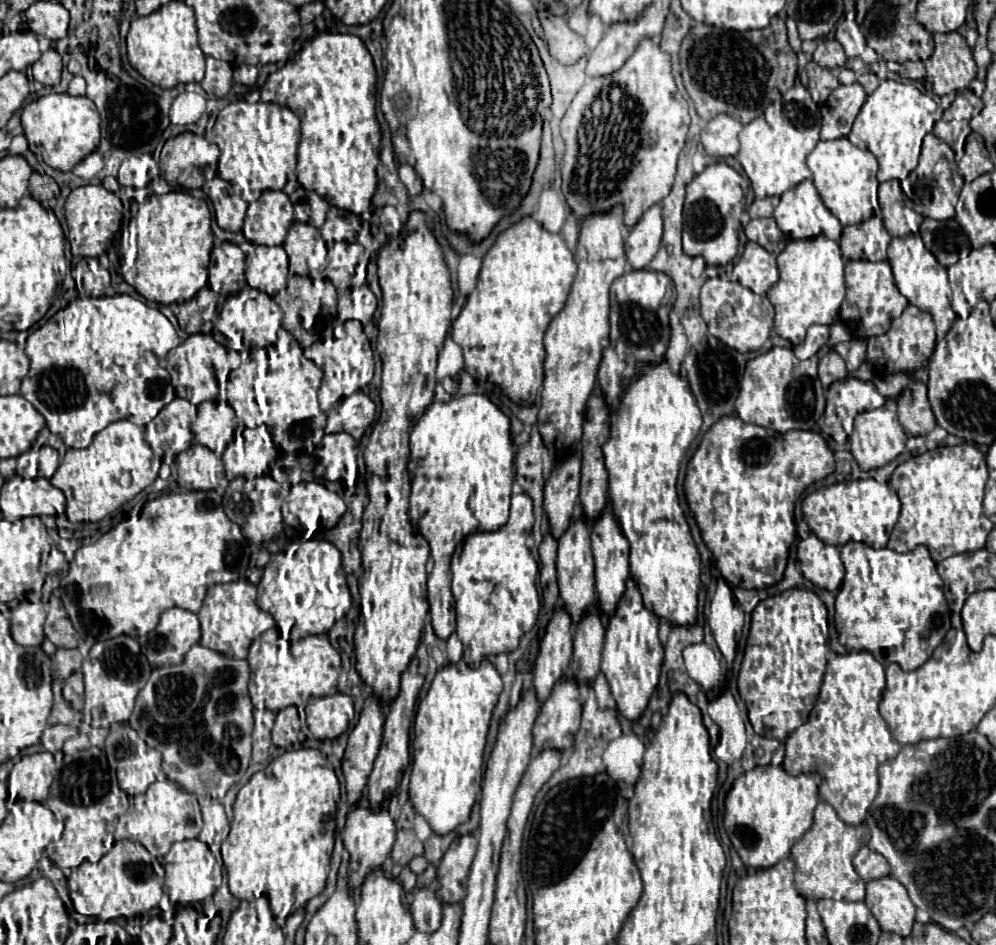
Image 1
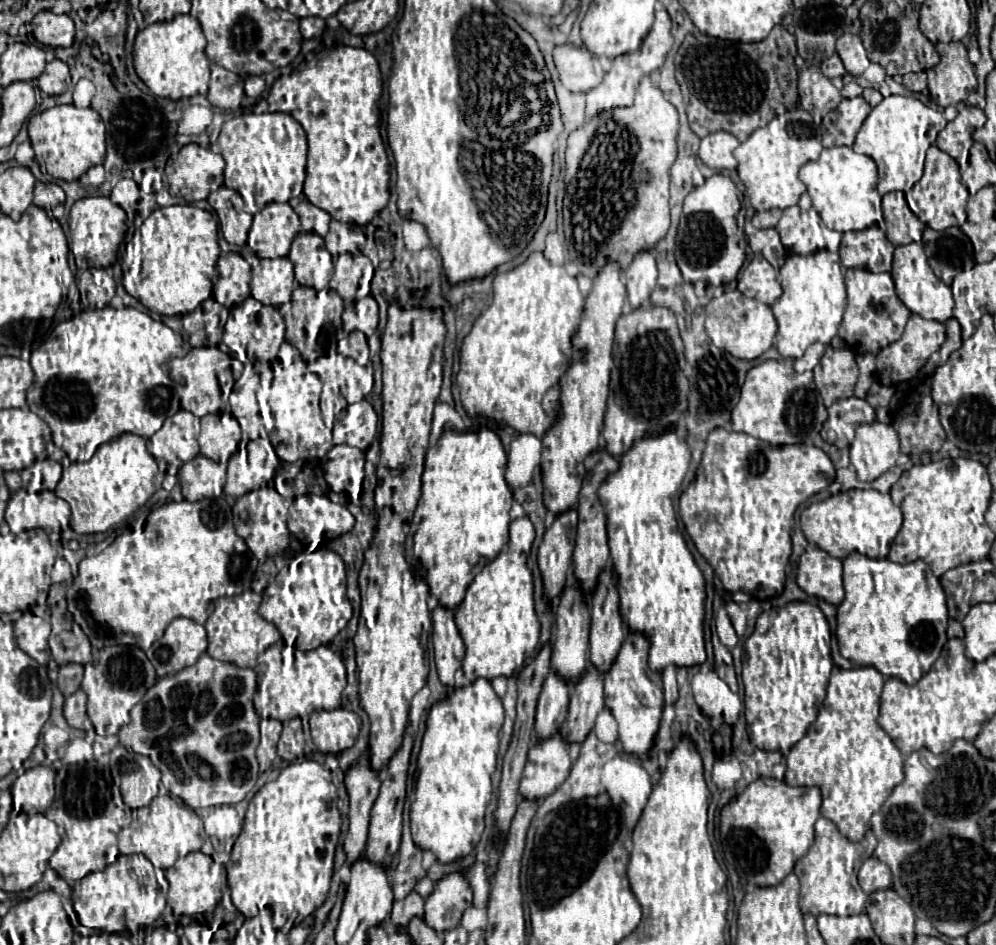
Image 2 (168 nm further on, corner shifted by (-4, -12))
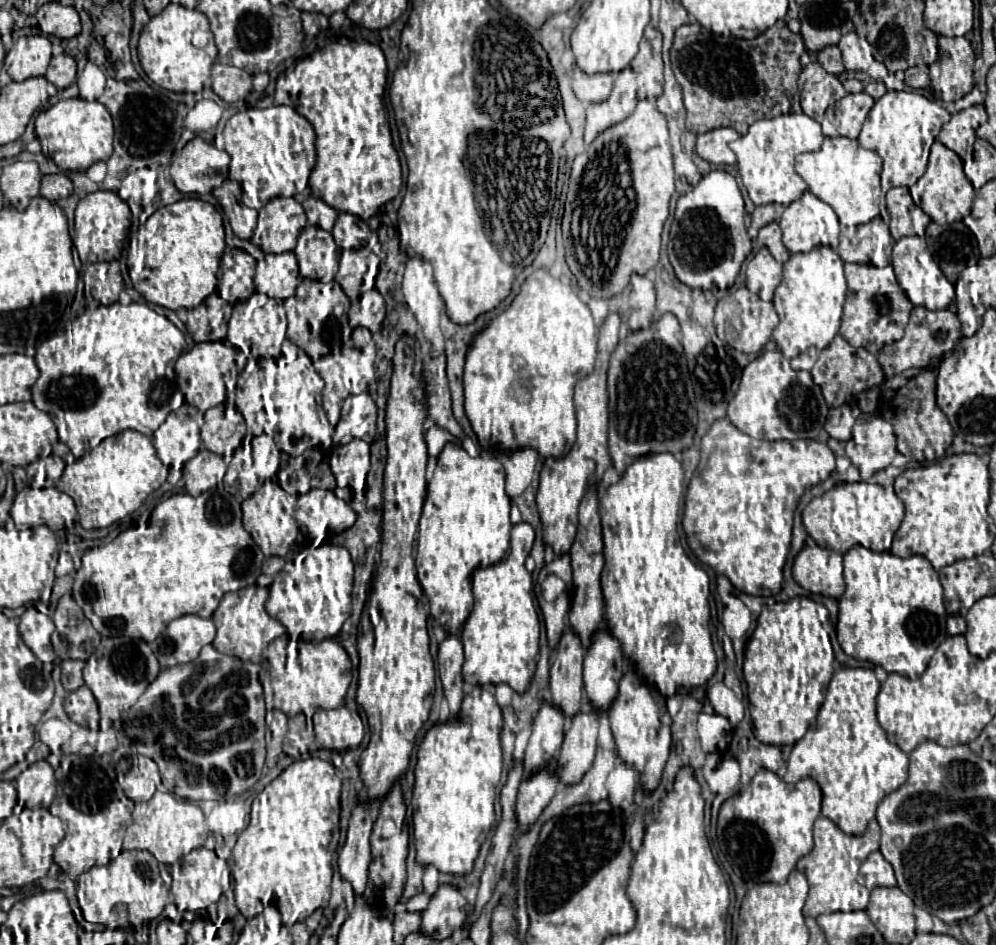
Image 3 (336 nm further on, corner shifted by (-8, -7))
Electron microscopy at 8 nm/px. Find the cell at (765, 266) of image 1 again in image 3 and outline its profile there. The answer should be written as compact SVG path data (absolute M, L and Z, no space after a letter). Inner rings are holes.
M762 248L746 266L746 286L762 300L772 300L774 290L782 282L782 264L772 258L772 254Z

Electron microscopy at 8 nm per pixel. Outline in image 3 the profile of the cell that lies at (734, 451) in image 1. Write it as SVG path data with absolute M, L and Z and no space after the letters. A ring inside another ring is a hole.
M716 420L702 438L702 460L688 484L684 508L684 532L696 558L728 576L728 580L744 594L774 596L782 588L782 568L792 539L794 510L804 490L824 482L836 468L832 450L818 440L778 440L760 442L734 428L728 420Z

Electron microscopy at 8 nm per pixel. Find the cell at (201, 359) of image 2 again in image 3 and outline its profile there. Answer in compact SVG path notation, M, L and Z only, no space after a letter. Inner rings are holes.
M202 342L196 344L190 352L182 354L176 360L176 376L178 376L178 386L186 398L186 402L190 406L196 406L200 412L206 412L212 406L218 406L220 402L226 400L226 386L222 380L222 372L220 372L220 358L224 352L224 344L222 342Z

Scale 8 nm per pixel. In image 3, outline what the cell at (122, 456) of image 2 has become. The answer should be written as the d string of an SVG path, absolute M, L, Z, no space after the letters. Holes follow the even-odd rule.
M124 430L102 440L98 448L66 466L56 488L74 498L82 528L106 528L112 522L122 520L130 512L138 510L148 494L164 484L169 471L156 456L156 448L152 444L152 436L144 436L136 430Z

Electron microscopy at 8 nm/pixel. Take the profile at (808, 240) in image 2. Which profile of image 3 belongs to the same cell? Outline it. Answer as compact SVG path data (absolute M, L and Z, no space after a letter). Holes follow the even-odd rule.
M804 192L802 198L792 202L780 220L780 228L784 232L784 246L794 252L810 252L814 246L830 246L836 248L839 245L840 223L834 210L824 204L820 198L816 198L812 192Z

